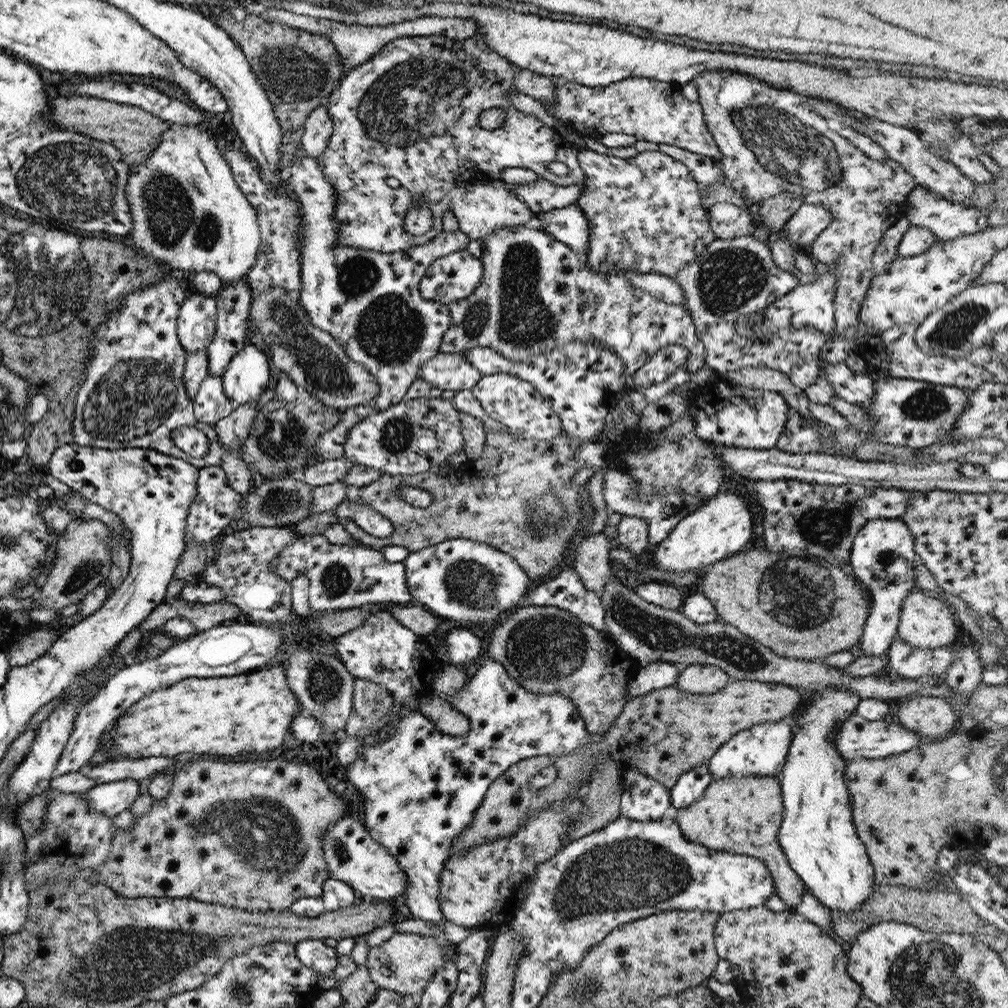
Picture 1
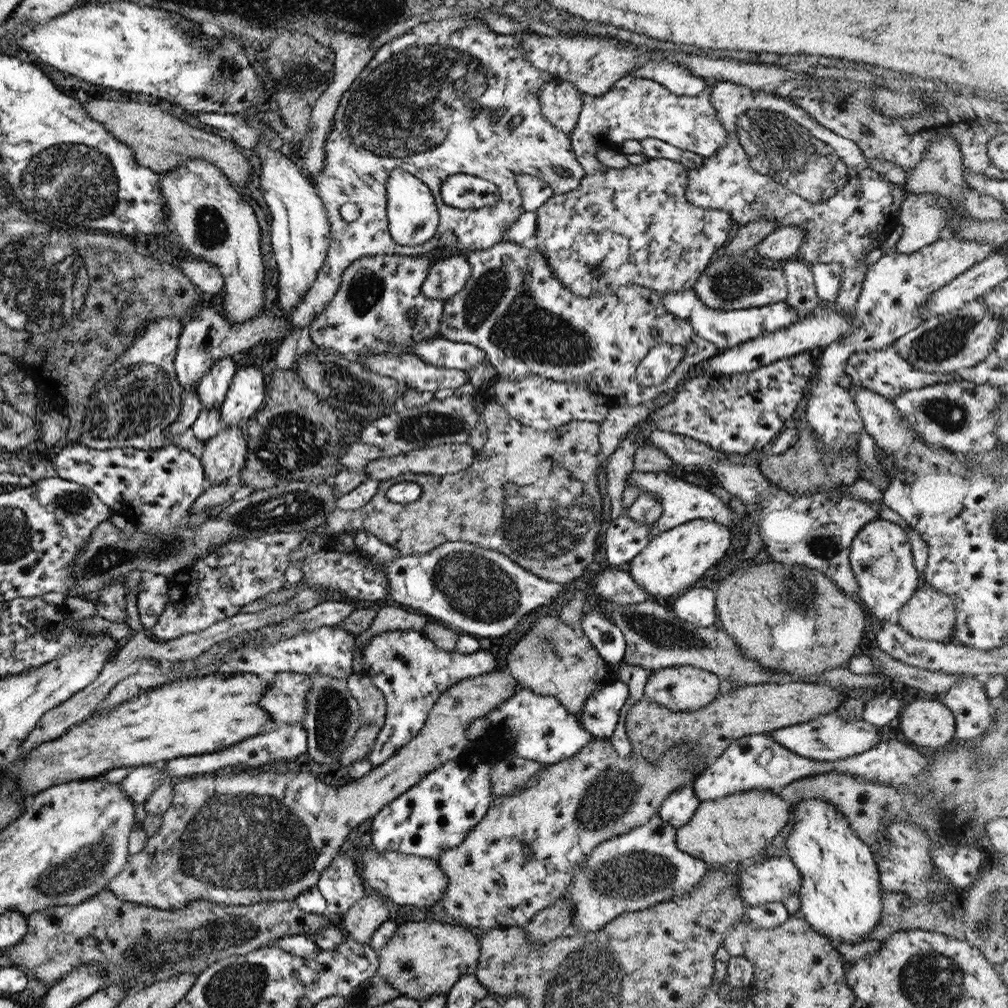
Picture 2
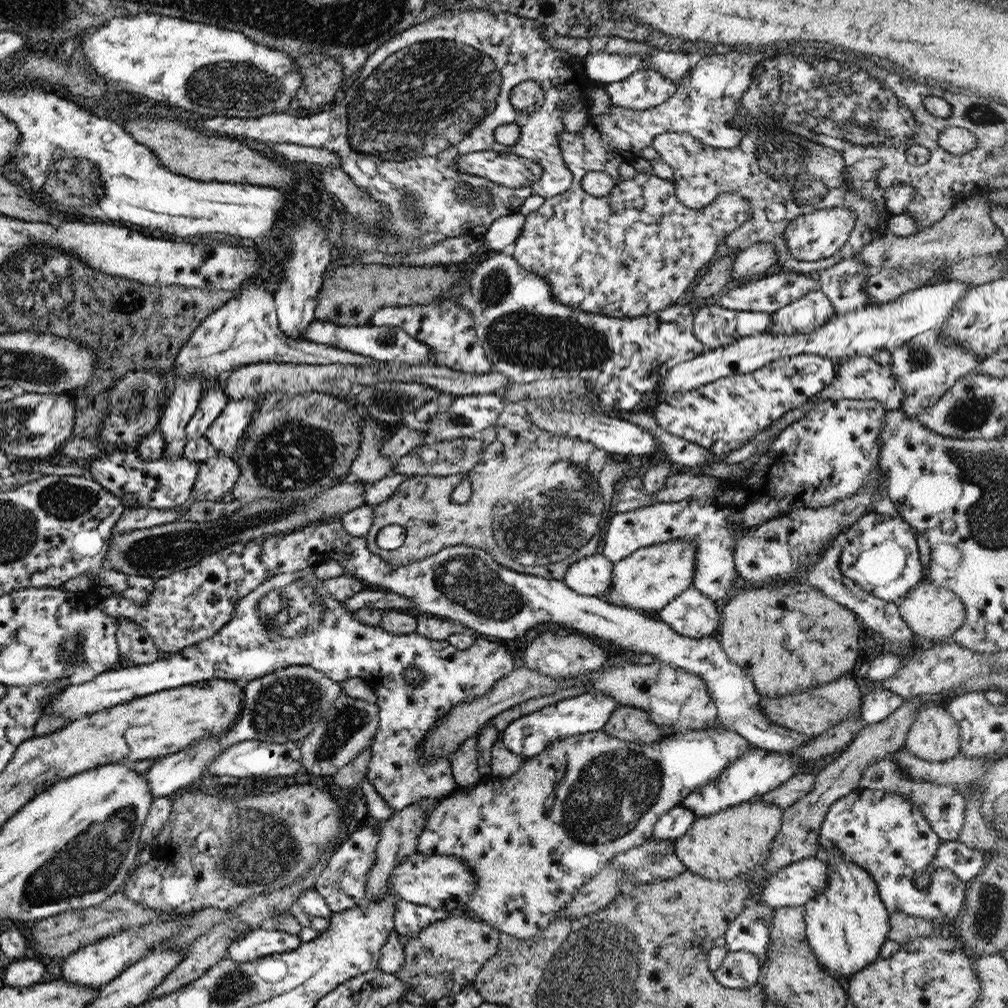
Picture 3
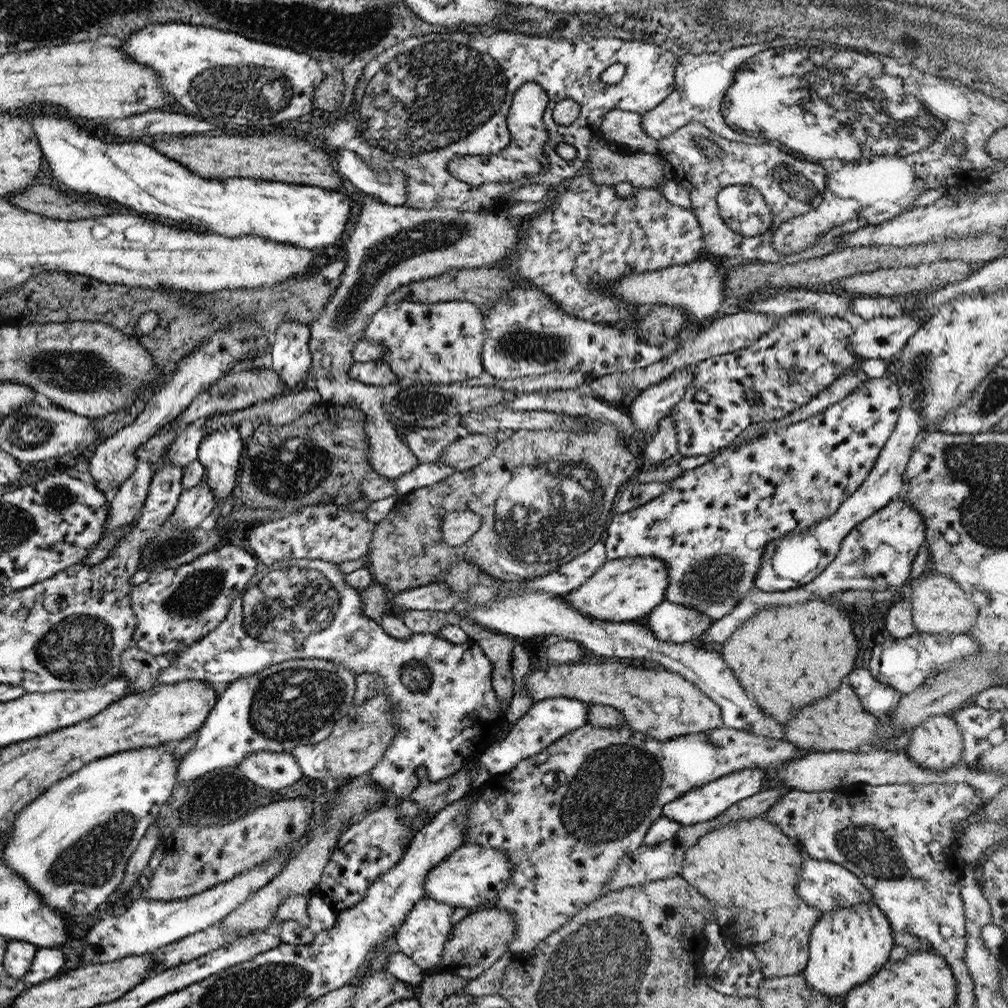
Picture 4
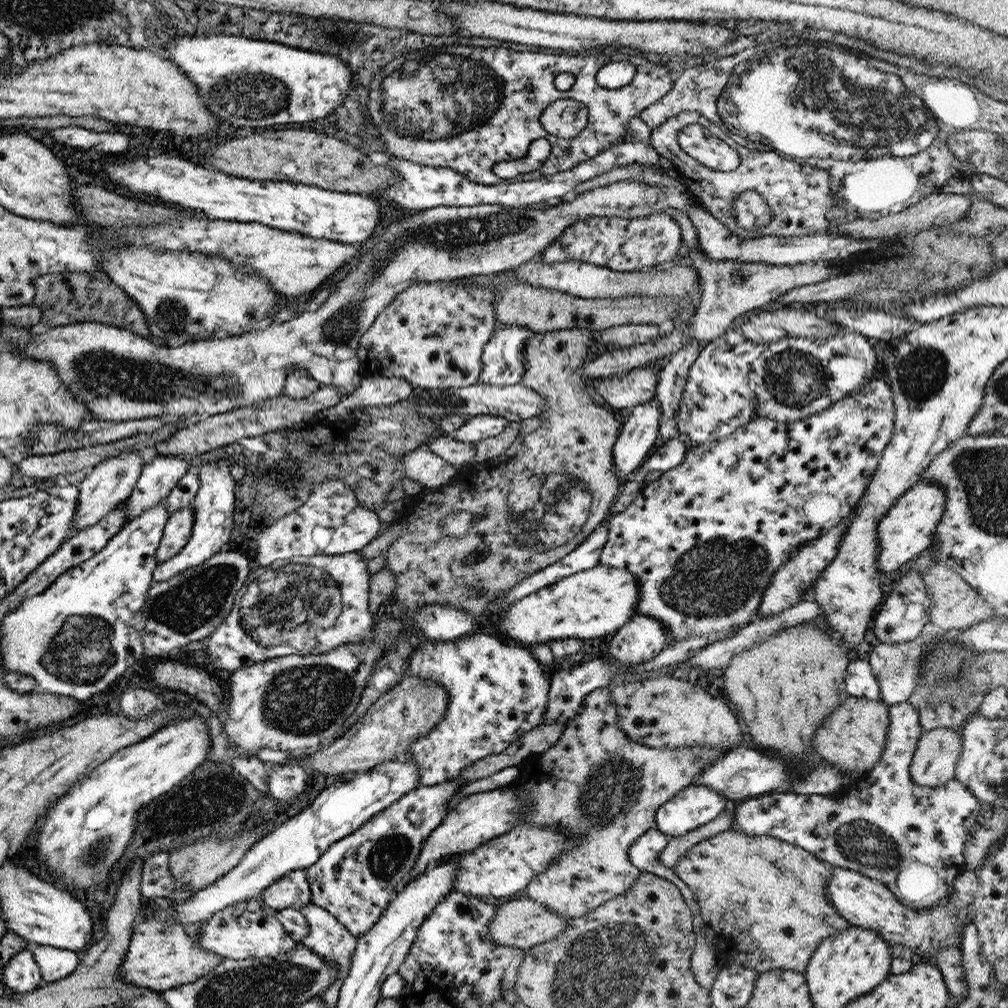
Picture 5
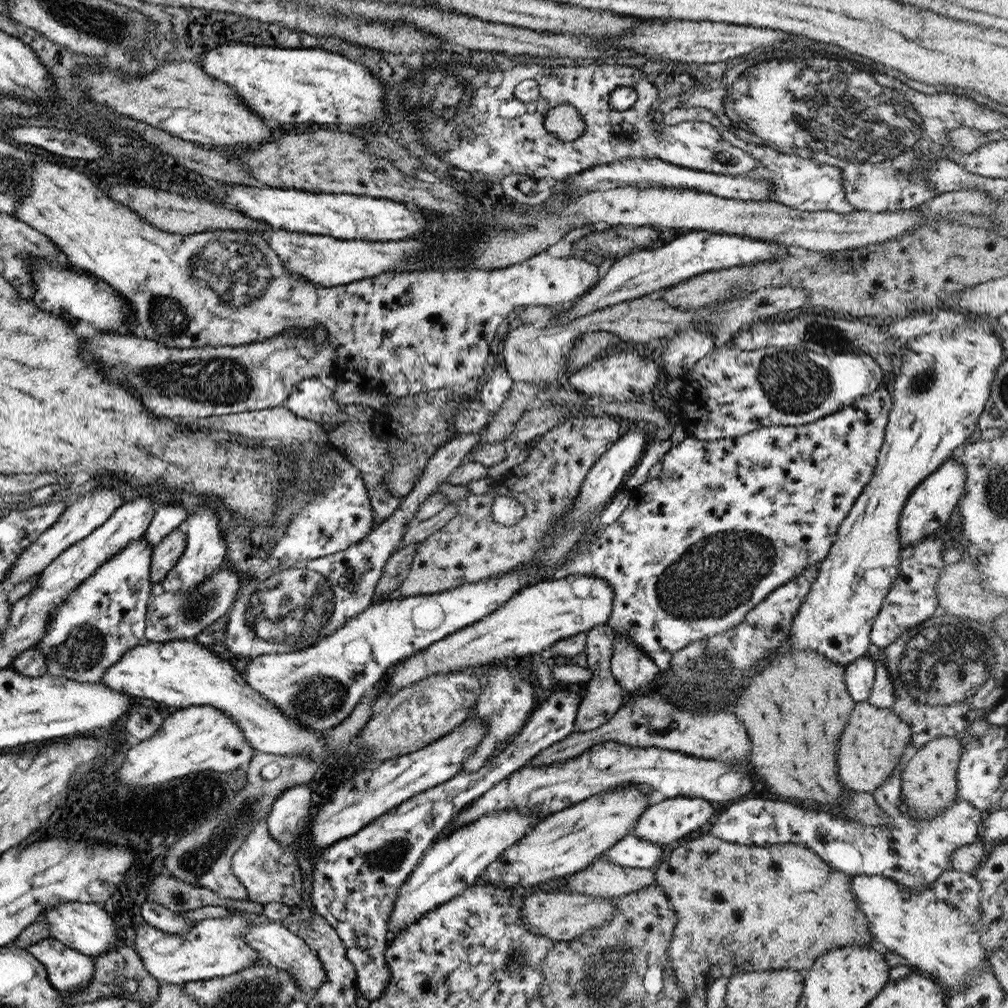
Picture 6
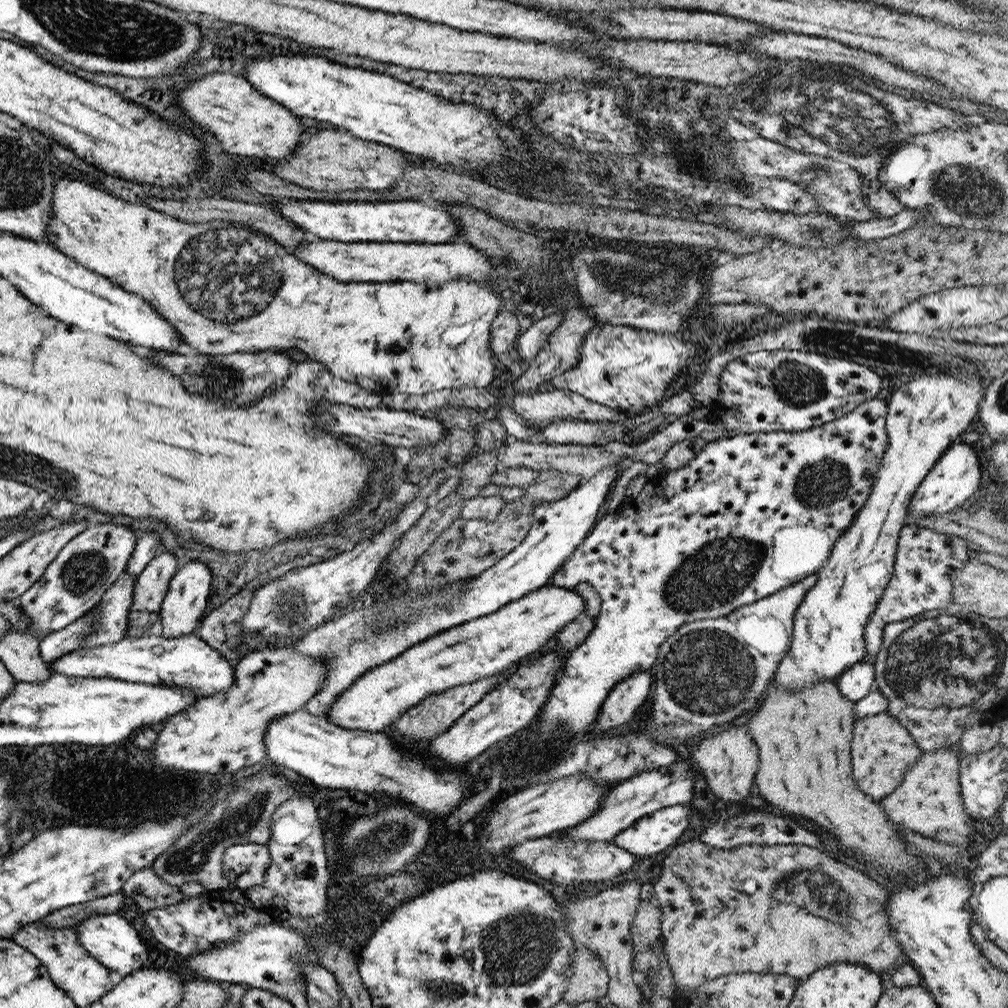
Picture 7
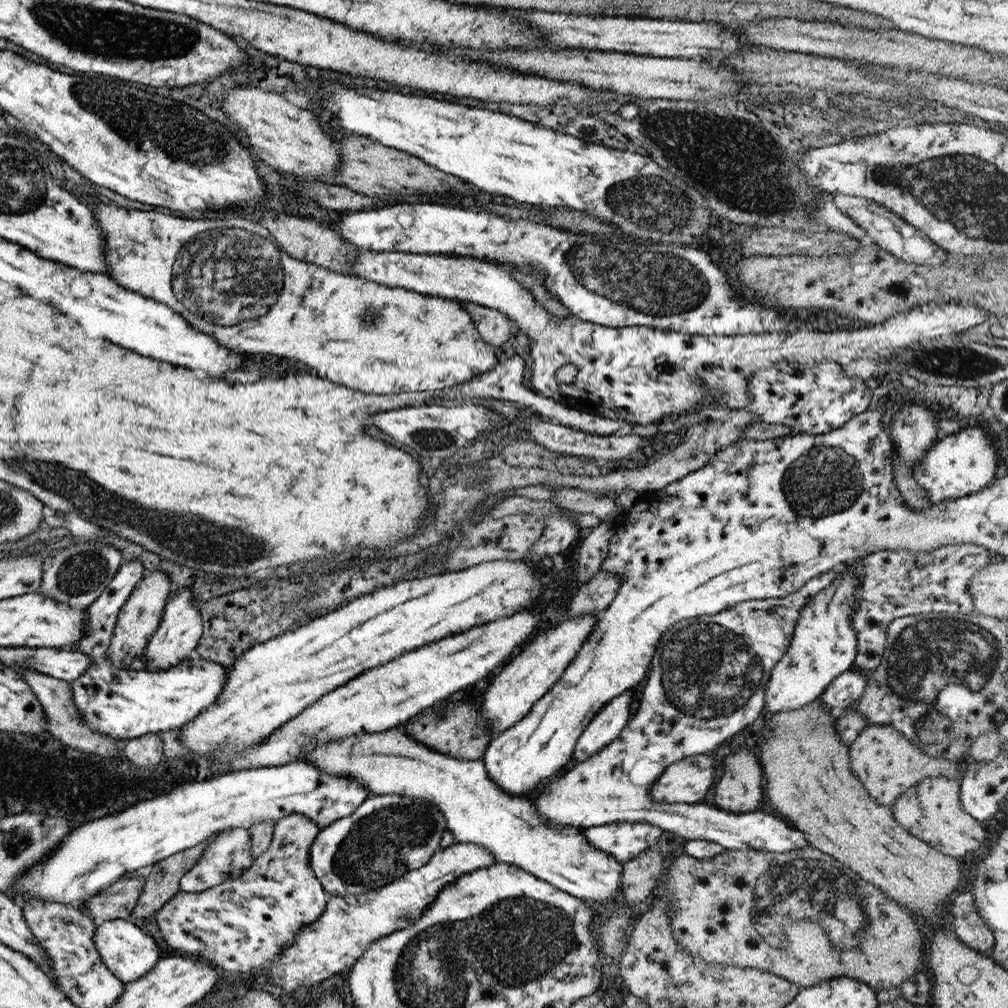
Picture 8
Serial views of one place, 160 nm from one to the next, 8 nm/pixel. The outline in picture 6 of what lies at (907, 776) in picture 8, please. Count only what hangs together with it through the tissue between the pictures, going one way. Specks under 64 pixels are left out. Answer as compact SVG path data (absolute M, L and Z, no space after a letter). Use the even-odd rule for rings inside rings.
M866 700L854 703L835 751L840 784L850 793L873 792L899 767L899 762L906 756L905 750L910 738L908 724L890 708L877 708Z

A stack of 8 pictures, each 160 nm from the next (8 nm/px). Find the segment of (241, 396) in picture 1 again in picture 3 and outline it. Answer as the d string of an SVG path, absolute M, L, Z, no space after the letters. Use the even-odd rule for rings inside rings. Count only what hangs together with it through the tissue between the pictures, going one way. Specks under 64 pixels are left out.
M248 398L228 401L203 434L211 451L223 456L233 454L237 440L243 436L252 419L254 404L255 400Z

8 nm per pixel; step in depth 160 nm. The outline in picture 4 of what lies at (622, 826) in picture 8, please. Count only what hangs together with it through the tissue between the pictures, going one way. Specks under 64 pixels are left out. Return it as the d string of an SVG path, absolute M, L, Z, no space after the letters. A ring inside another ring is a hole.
M744 768L720 776L711 782L704 783L697 788L692 788L678 796L675 800L664 804L661 809L660 816L664 816L671 822L681 824L681 826L694 825L704 823L706 820L715 818L720 815L726 808L732 804L747 798L748 796L757 794L765 787L764 769L761 768Z

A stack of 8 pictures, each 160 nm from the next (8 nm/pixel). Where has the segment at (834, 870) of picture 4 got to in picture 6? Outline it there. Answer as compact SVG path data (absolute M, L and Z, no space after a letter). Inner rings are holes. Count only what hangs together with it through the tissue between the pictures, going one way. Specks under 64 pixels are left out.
M951 869L942 872L922 889L907 888L879 875L857 875L851 878L850 889L854 901L866 916L868 929L877 946L906 959L910 968L925 974L939 985L945 998L949 998L957 989L969 985L973 976L979 975L985 965L987 953L980 943L980 884L973 874Z

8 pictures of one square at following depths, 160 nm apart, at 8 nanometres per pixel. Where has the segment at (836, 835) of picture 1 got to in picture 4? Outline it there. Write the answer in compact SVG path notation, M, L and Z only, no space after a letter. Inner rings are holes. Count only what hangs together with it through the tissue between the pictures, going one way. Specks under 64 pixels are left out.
M860 902L855 906L822 912L817 924L813 925L808 938L808 960L802 971L805 983L817 993L828 998L846 995L851 989L861 985L876 974L888 962L889 952L893 949L893 930L886 916L872 902Z

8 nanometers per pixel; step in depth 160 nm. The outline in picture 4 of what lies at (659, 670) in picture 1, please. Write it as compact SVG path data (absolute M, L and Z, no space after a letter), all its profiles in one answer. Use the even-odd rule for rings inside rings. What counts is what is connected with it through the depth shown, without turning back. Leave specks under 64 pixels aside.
M551 697L535 702L519 720L507 731L507 734L492 745L487 745L478 756L478 762L488 773L499 774L513 769L517 762L536 755L542 748L551 744L560 736L567 735L570 730L579 728L586 722L587 702L575 698Z

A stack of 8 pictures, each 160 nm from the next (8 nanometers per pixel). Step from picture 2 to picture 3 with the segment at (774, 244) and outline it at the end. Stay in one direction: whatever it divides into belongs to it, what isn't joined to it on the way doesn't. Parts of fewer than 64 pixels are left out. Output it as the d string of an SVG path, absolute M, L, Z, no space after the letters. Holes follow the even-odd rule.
M756 242L737 252L731 270L731 282L742 282L747 277L763 274L777 260L774 246L770 242Z

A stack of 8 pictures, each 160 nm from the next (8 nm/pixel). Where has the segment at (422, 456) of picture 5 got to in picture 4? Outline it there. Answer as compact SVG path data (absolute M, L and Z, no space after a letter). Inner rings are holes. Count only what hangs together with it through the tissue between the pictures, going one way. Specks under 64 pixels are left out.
M359 193L359 213L353 220L353 231L346 234L345 267L339 284L331 293L330 299L324 304L321 314L306 323L309 329L308 351L310 356L310 374L312 374L313 388L319 391L323 400L329 400L336 405L357 407L365 416L364 431L368 438L368 462L372 475L383 476L387 479L397 479L405 472L415 469L419 464L417 458L411 454L408 446L394 432L394 427L381 410L383 397L382 387L363 384L353 380L348 375L350 364L354 363L352 348L364 336L365 327L371 322L371 317L377 310L387 304L386 296L404 284L427 280L431 277L443 275L450 268L481 268L491 266L508 258L515 253L515 246L522 241L525 222L513 224L502 212L478 213L458 211L452 208L416 209L405 206L389 206L381 202L376 196Z

